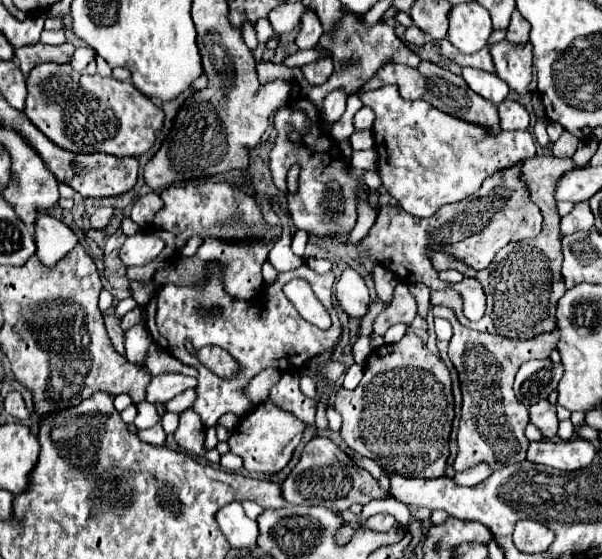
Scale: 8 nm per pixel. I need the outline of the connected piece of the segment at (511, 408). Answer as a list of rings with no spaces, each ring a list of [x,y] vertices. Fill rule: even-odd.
[[[443,306],[433,308],[435,318],[445,318],[453,326],[453,338],[449,340],[449,358],[459,372],[461,392],[463,392],[463,416],[459,424],[457,444],[459,454],[453,462],[457,472],[465,472],[477,464],[487,464],[499,470],[509,464],[527,460],[529,440],[525,436],[525,426],[529,424],[527,406],[521,406],[513,394],[513,380],[519,366],[531,358],[549,358],[557,346],[557,332],[541,334],[529,340],[509,340],[499,334],[477,332],[461,326],[455,314]]]

